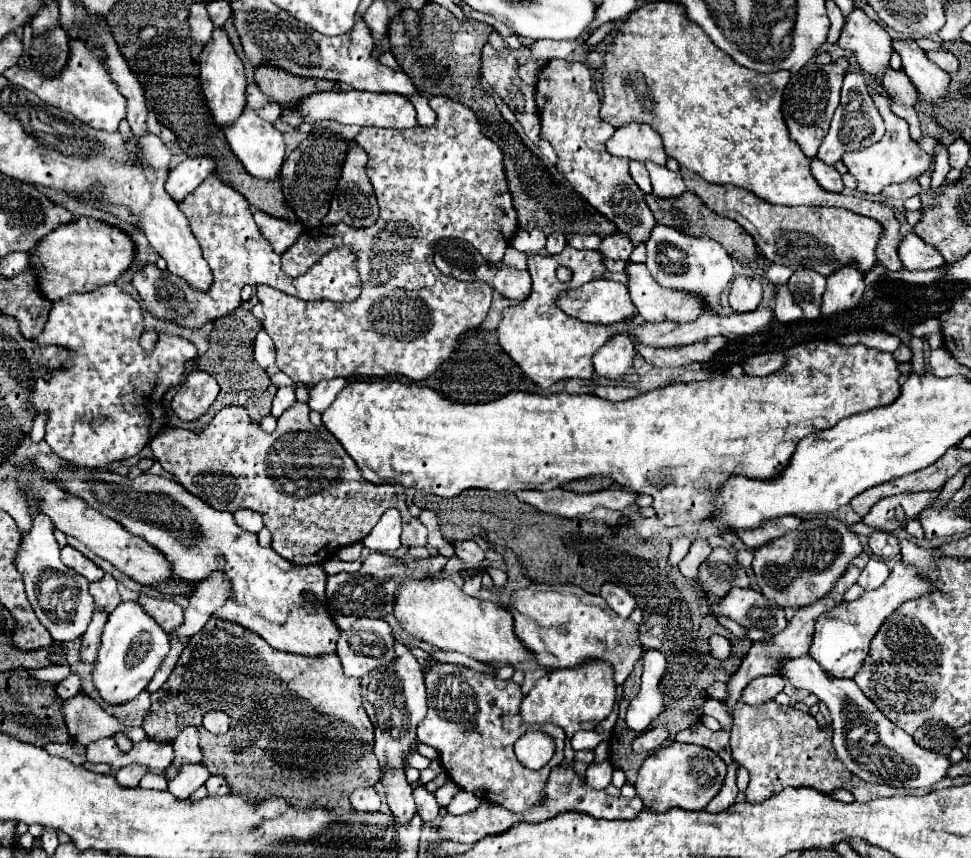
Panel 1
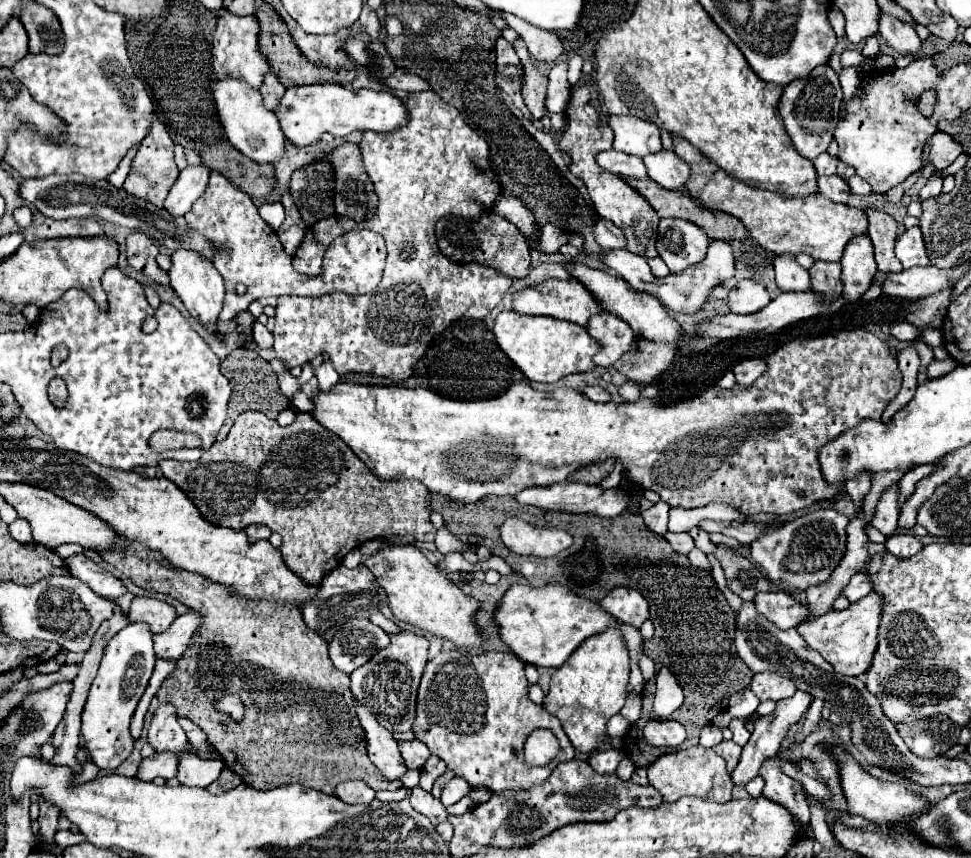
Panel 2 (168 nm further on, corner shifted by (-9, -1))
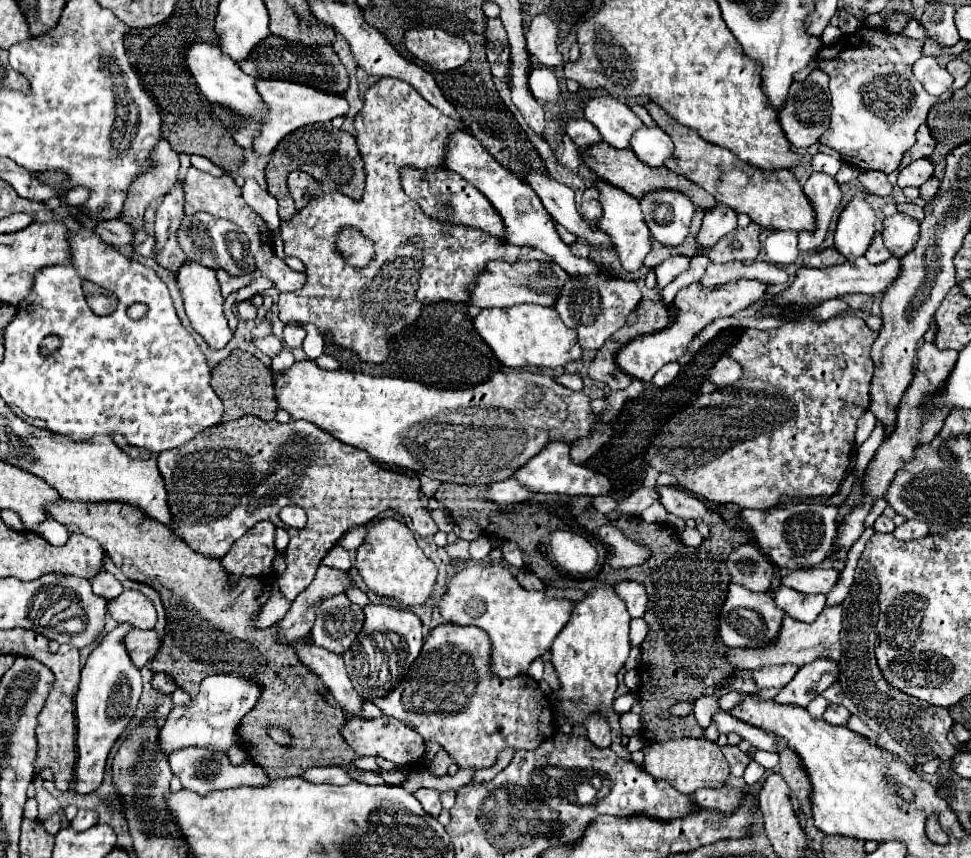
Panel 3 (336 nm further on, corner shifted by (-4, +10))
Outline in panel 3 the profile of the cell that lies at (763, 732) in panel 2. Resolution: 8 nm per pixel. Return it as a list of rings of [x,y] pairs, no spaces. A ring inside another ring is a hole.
[[[816,658],[798,670],[798,674],[788,682],[780,694],[774,698],[780,704],[798,704],[808,706],[808,702],[820,696],[838,680],[838,664],[830,658]]]

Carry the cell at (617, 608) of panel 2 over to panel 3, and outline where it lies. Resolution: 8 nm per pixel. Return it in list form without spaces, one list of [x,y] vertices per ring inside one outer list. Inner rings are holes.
[[[620,582],[614,588],[620,594],[620,598],[626,602],[630,618],[642,618],[646,604],[648,604],[648,596],[646,596],[644,586],[638,582]]]

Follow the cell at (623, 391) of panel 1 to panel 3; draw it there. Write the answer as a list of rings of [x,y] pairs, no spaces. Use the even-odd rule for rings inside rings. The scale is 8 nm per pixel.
[[[562,374],[562,376],[556,376],[556,382],[570,388],[570,390],[582,390],[584,382],[578,374]]]

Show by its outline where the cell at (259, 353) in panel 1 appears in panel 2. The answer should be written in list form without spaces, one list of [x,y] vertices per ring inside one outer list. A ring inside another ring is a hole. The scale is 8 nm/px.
[[[261,323],[253,325],[253,339],[261,349],[269,349],[273,345],[273,333]]]

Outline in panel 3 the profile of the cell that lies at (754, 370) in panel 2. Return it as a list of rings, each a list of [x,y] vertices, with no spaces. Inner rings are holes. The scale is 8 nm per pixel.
[[[720,358],[714,368],[708,372],[708,382],[712,382],[716,388],[732,386],[740,378],[740,364],[734,362],[732,358]]]

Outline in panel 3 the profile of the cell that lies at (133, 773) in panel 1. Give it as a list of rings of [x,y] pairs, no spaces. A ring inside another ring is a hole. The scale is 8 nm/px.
[[[216,674],[208,676],[200,684],[200,692],[184,706],[176,706],[162,732],[160,732],[160,750],[164,750],[164,756],[170,756],[176,748],[186,746],[204,746],[210,750],[228,750],[234,742],[234,728],[240,724],[240,720],[256,706],[256,700],[260,700],[260,684],[254,680],[244,680],[238,676],[228,674]]]

